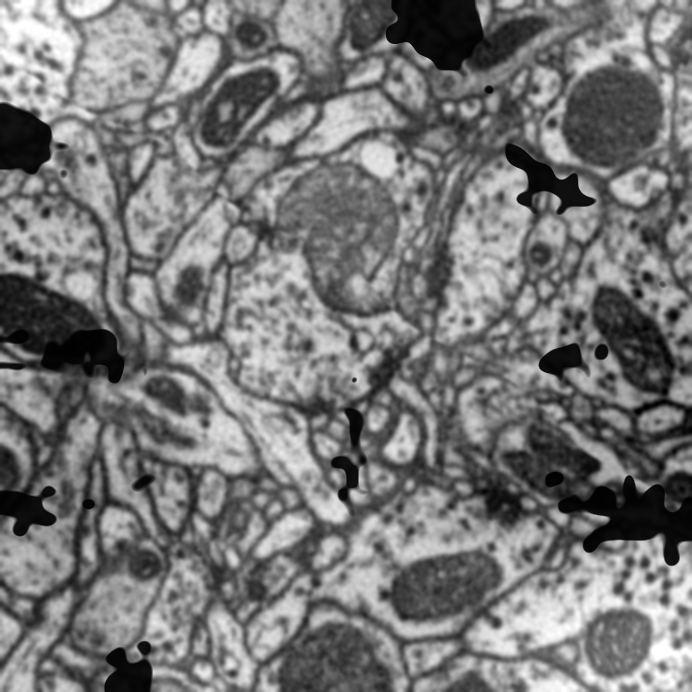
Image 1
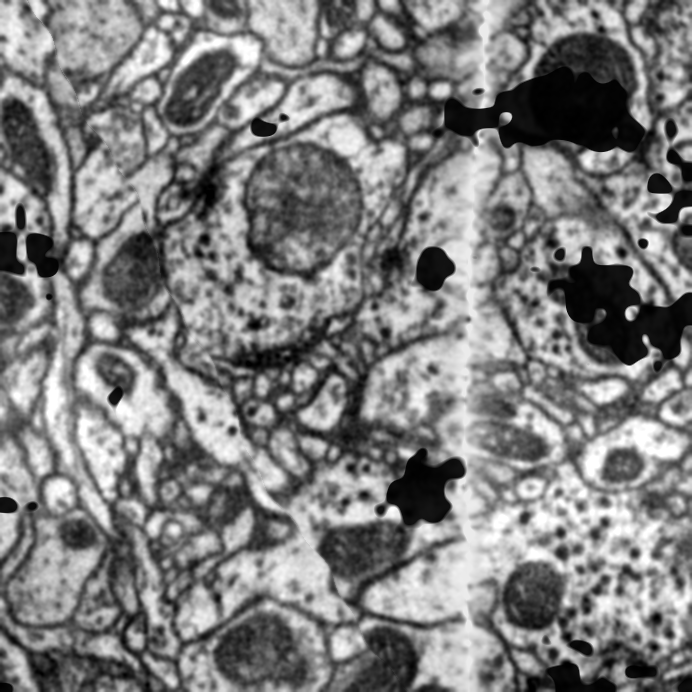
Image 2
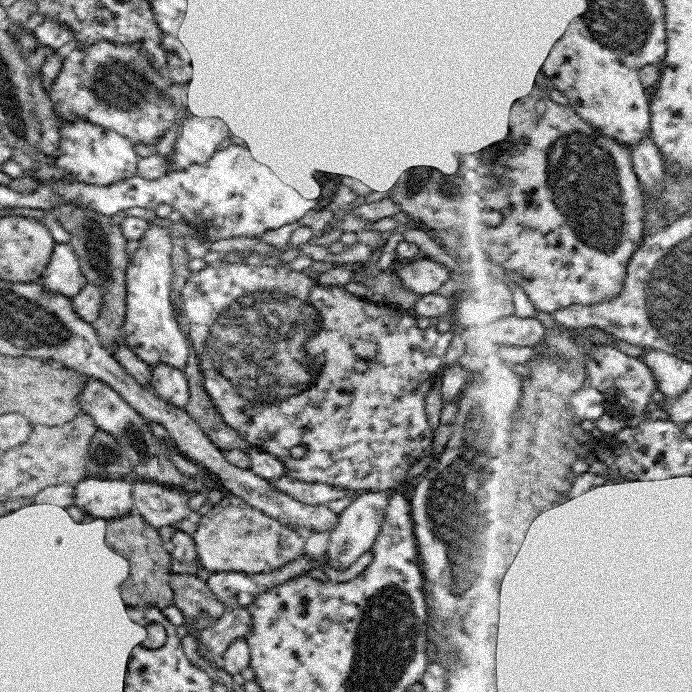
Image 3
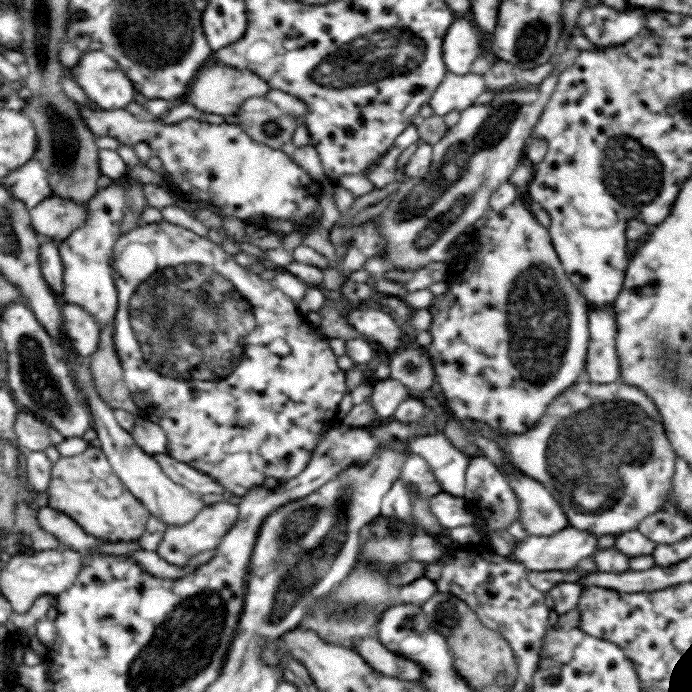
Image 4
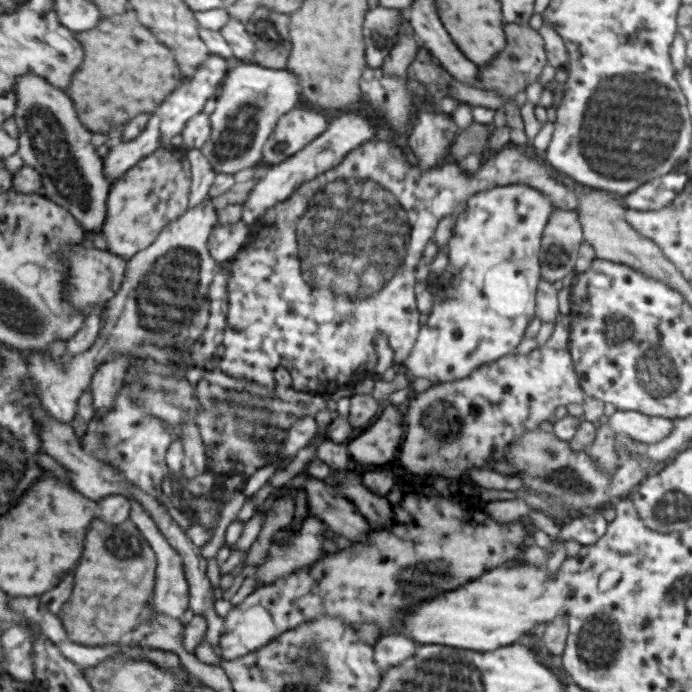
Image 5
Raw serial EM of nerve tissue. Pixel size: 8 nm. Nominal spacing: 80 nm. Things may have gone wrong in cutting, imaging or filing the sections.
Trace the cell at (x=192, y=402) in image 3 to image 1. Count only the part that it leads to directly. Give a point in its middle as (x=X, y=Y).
(x=244, y=171)

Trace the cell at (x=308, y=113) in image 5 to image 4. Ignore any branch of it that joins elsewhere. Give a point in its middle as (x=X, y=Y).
(x=83, y=328)

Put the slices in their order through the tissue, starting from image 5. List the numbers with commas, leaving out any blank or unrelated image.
5, 2, 1, 4, 3

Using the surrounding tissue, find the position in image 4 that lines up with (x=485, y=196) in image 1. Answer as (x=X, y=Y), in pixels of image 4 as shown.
(x=198, y=168)

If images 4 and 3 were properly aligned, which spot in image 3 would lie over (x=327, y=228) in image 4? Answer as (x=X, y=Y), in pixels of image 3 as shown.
(x=360, y=207)

